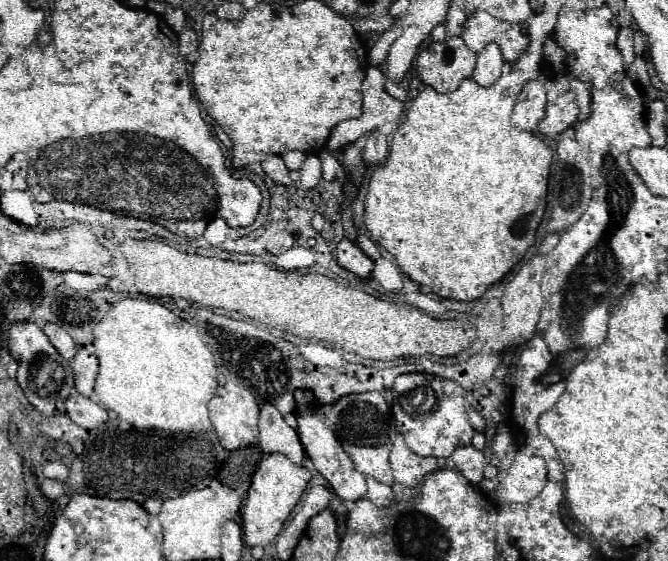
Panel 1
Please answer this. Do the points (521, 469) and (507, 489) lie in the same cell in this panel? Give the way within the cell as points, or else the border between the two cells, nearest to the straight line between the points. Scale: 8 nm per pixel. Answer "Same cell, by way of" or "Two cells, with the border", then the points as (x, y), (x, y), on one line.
Same cell, by way of (512, 479)

